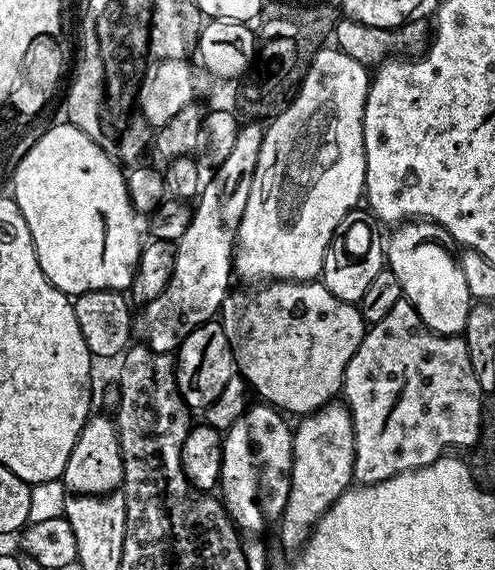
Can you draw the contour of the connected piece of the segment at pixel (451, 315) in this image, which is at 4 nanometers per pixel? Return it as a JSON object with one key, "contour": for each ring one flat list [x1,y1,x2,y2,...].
{"contour":[[427,220,401,222,393,230,396,231,386,238,386,266,398,276,403,298,412,305,414,312,418,312,422,324,434,333,463,335,466,316,470,316,474,300,462,277,458,250,450,232,437,222]]}

